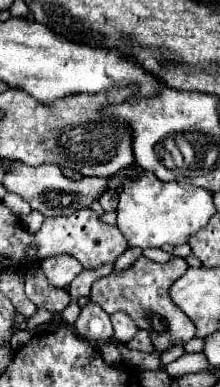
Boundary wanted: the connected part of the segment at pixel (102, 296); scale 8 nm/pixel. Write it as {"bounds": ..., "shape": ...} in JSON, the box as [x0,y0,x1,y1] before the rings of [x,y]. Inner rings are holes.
{"bounds":[91,257,195,351],"shape":[[[139,257],[131,267],[119,273],[113,271],[111,275],[97,279],[91,287],[91,301],[99,303],[109,315],[117,311],[127,313],[137,323],[137,327],[149,331],[155,349],[165,351],[177,343],[187,343],[195,337],[195,325],[179,307],[175,307],[169,297],[171,285],[187,271],[187,267],[189,265],[185,263],[185,259],[179,257],[169,259],[167,263],[155,263],[147,257]]]}

